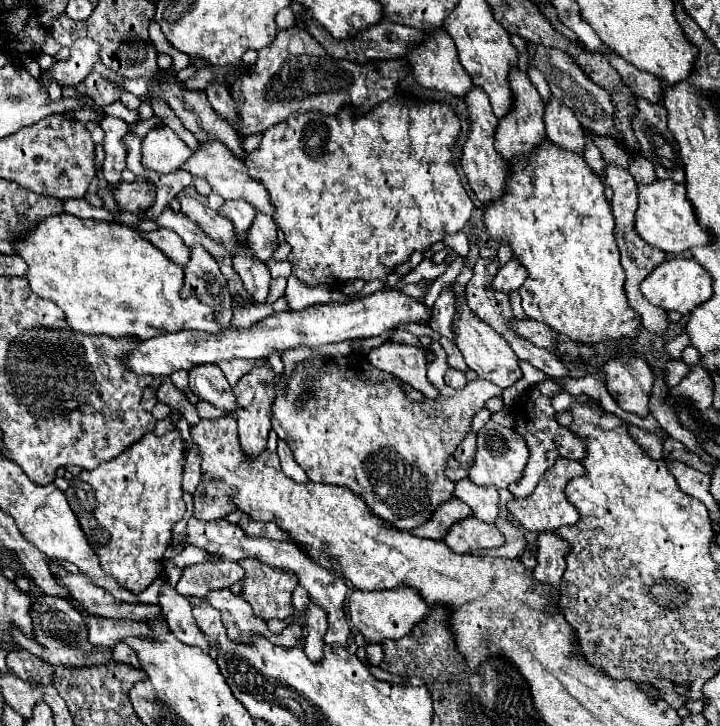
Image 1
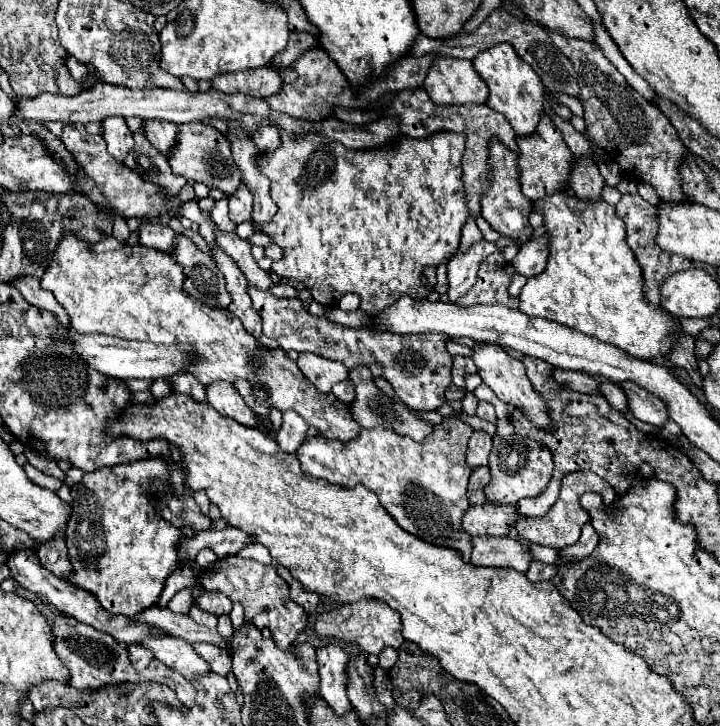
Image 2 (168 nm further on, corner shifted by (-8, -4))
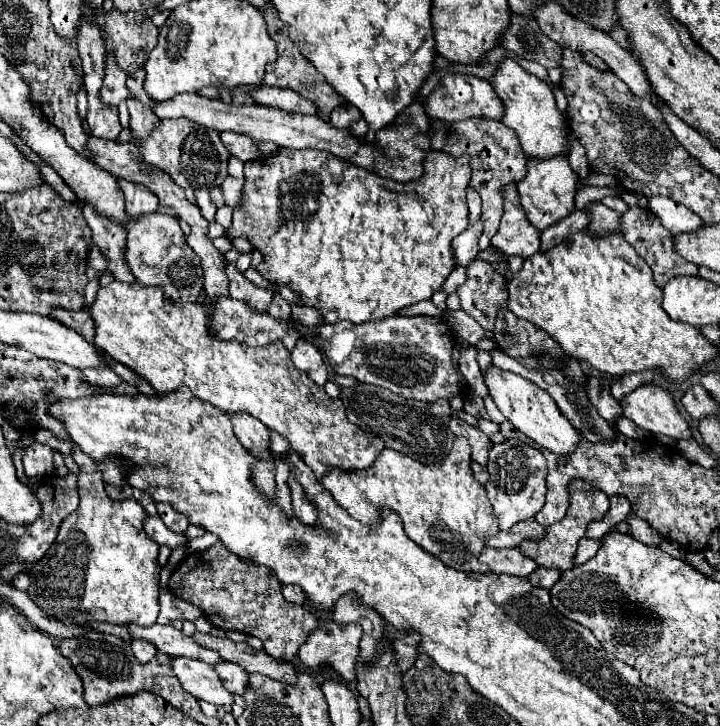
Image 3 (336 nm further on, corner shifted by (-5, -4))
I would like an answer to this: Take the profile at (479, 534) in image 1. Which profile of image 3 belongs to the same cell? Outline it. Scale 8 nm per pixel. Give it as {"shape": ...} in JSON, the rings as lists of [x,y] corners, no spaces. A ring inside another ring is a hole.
{"shape":[[[484,546],[478,558],[482,564],[490,568],[490,572],[504,572],[504,574],[514,574],[514,576],[530,576],[536,568],[536,562],[526,558],[520,548],[488,548]]]}

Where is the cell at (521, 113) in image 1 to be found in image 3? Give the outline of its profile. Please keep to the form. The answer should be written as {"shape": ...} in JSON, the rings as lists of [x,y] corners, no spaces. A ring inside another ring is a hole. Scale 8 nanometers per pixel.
{"shape":[[[554,156],[550,160],[530,158],[526,168],[528,168],[528,174],[524,176],[522,182],[518,182],[520,202],[522,202],[522,208],[528,214],[528,220],[538,230],[544,230],[552,222],[558,222],[560,218],[566,218],[572,212],[576,184],[578,184],[578,174],[570,168],[566,156]]]}

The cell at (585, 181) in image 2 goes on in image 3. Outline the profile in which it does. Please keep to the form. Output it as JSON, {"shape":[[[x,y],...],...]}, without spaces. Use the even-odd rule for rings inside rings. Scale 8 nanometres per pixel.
{"shape":[[[600,200],[590,202],[586,206],[586,212],[590,216],[592,232],[606,234],[606,232],[612,232],[612,230],[620,230],[620,214],[616,214],[608,206],[604,206]]]}

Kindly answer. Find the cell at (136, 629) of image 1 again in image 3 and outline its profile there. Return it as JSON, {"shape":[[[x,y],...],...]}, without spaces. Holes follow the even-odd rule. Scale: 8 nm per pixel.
{"shape":[[[174,656],[172,672],[178,676],[182,688],[186,692],[190,692],[192,696],[196,696],[198,700],[206,700],[216,706],[234,704],[232,694],[222,686],[222,682],[212,666],[208,666],[200,660]]]}

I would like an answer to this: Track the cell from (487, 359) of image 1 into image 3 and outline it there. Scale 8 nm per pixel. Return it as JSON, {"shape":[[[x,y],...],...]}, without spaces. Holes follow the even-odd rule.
{"shape":[[[488,366],[484,370],[484,382],[488,386],[492,400],[496,402],[500,412],[506,416],[506,420],[510,420],[520,432],[524,432],[528,438],[532,438],[538,446],[548,448],[554,454],[566,454],[576,448],[580,434],[576,434],[576,430],[572,430],[572,426],[568,426],[568,420],[564,418],[564,414],[560,414],[560,410],[556,410],[556,402],[552,402],[552,396],[546,394],[544,390],[540,390],[534,382],[530,382],[514,372],[502,370],[498,366]]]}

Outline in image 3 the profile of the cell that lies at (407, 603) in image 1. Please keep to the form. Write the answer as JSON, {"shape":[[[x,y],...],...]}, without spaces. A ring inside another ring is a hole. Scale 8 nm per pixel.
{"shape":[[[328,620],[312,630],[308,640],[300,646],[298,658],[314,672],[318,672],[322,664],[330,664],[344,680],[354,682],[361,638],[362,626],[358,622],[338,624]]]}

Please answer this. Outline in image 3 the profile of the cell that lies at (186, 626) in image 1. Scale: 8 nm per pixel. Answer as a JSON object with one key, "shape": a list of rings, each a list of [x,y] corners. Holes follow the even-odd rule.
{"shape":[[[216,662],[214,666],[216,674],[220,676],[224,688],[228,688],[232,694],[244,694],[246,686],[248,686],[248,672],[240,670],[240,666],[236,666],[234,662]]]}

